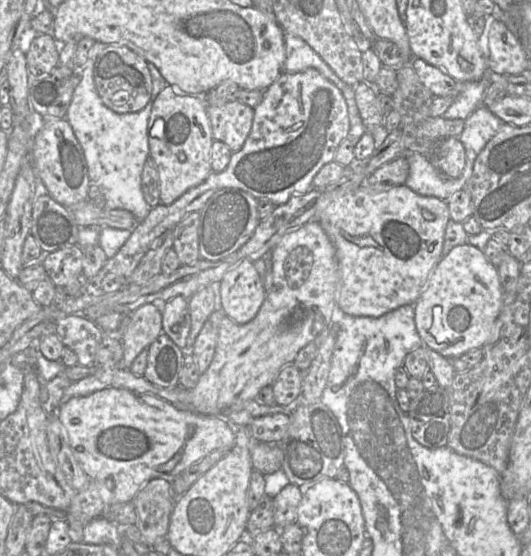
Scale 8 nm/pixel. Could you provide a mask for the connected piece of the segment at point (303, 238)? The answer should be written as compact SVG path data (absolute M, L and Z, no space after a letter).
M311 220L295 231L285 234L270 253L273 286L265 296L257 315L245 324L237 324L224 316L212 361L190 390L190 409L209 416L220 416L229 408L256 400L259 391L271 386L281 369L293 364L297 353L331 322L337 304L338 264L336 251L329 236L317 220Z

